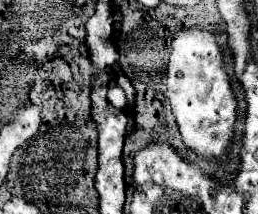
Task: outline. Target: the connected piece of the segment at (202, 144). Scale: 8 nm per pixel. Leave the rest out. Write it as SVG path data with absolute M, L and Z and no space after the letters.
M189 29L175 35L167 65L167 99L177 119L183 143L205 159L221 159L233 133L237 103L229 77L221 67L221 53L215 37L207 31Z

